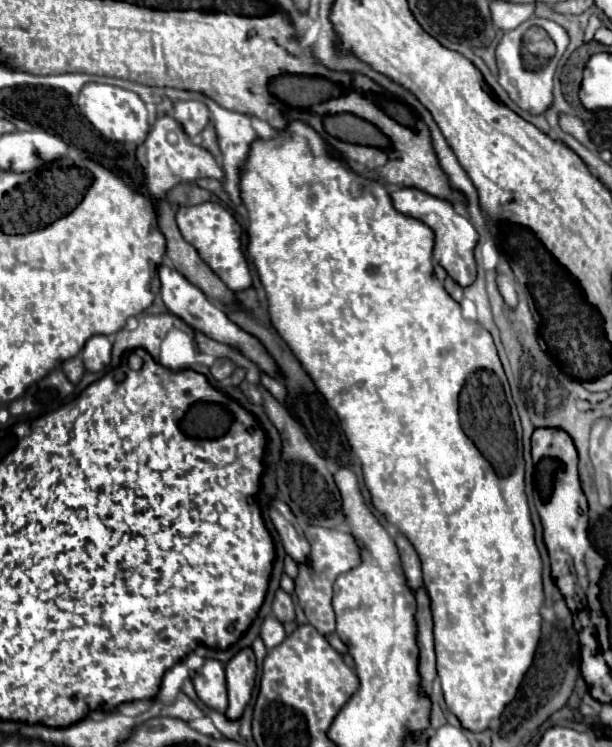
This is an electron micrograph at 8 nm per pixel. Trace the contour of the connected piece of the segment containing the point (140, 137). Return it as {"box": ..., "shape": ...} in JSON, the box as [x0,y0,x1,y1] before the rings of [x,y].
{"box":[77,82,150,144],"shape":[[[90,82],[82,88],[77,105],[80,112],[88,118],[88,122],[104,138],[118,140],[118,142],[134,142],[134,144],[142,144],[146,140],[146,134],[150,130],[148,112],[146,112],[146,106],[144,106],[144,102],[140,100],[138,94],[124,90],[124,88],[118,88],[118,86]]]}

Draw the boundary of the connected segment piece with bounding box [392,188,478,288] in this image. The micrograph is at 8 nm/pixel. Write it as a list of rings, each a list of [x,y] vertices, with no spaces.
[[[402,188],[402,192],[392,194],[394,208],[406,216],[422,220],[426,226],[430,226],[436,234],[434,244],[434,260],[448,272],[448,276],[458,282],[462,288],[470,286],[476,280],[476,260],[474,260],[474,248],[478,244],[478,232],[470,224],[470,220],[462,214],[456,214],[452,204],[446,200],[440,200],[436,196],[430,196],[426,192],[420,192],[416,188]]]

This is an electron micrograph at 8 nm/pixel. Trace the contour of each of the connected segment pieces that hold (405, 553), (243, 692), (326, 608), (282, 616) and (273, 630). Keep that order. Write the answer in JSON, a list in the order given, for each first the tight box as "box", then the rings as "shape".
[{"box":[396,532,422,590],"shape":[[[398,532],[396,536],[396,546],[398,546],[398,552],[400,552],[400,558],[402,558],[402,566],[404,566],[404,574],[408,578],[408,584],[412,590],[416,590],[422,582],[422,568],[420,568],[420,558],[414,550],[414,546],[410,544],[410,540]]]},{"box":[226,648,256,720],"shape":[[[252,648],[240,650],[226,664],[226,682],[228,682],[228,720],[238,720],[250,702],[252,688],[256,682],[256,658]]]},{"box":[296,526,360,634],"shape":[[[308,526],[306,528],[306,538],[312,546],[312,554],[310,554],[310,562],[308,564],[300,564],[300,572],[296,578],[296,596],[298,602],[308,618],[308,622],[320,632],[320,634],[330,634],[336,630],[336,622],[334,622],[334,610],[332,610],[332,586],[334,580],[356,568],[360,564],[360,548],[354,540],[352,534],[342,532],[342,530],[328,530],[328,528],[316,528],[316,526]]]},{"box":[272,590,296,622],"shape":[[[278,590],[278,592],[276,592],[274,604],[272,604],[272,612],[274,612],[274,616],[276,616],[280,622],[294,622],[294,620],[296,620],[292,598],[290,598],[284,590]]]},{"box":[260,618,286,650],"shape":[[[266,618],[262,624],[262,632],[260,632],[266,650],[272,650],[274,646],[278,646],[286,634],[284,634],[284,626],[276,620],[276,618]]]}]

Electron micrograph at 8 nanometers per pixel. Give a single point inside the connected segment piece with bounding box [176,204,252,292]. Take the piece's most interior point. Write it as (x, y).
(214, 233)

